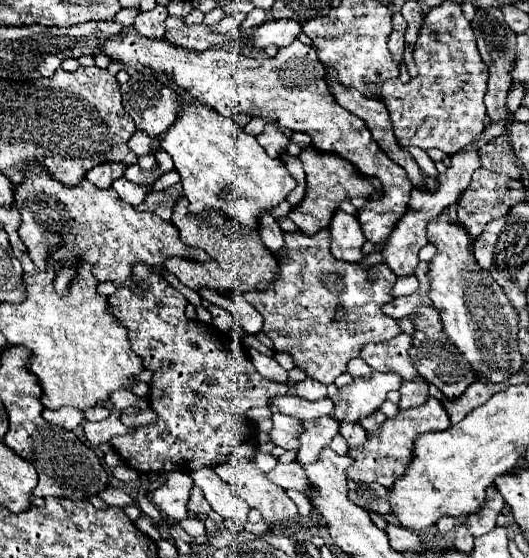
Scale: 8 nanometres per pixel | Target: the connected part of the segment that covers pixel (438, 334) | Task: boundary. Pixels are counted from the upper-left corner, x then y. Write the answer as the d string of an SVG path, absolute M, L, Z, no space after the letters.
M419 307L419 315L415 315L413 325L415 325L415 333L413 333L409 355L411 361L415 363L415 369L427 383L439 387L447 399L459 397L465 391L465 387L469 387L477 379L475 379L475 371L471 371L471 365L463 359L463 355L459 355L459 351L455 351L455 345L447 341L443 325L439 323L439 311L435 307Z

